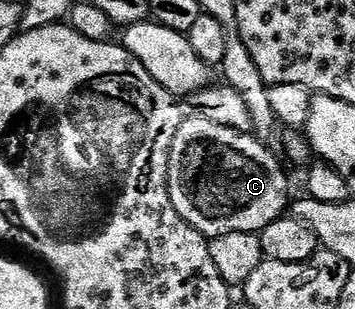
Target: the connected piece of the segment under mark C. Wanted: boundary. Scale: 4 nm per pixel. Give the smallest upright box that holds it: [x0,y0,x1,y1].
[168,117,290,239]

